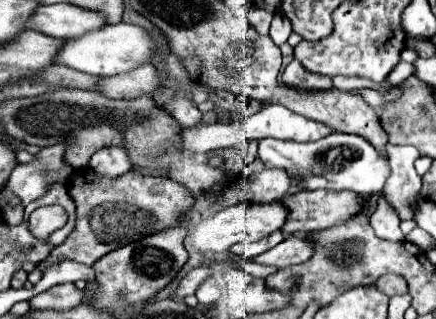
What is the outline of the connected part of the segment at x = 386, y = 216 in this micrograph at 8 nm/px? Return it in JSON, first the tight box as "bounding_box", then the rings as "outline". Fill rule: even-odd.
{"bounding_box":[371,197,403,241],"outline":[[[381,197],[377,203],[377,209],[371,213],[371,227],[375,229],[375,235],[379,239],[387,239],[387,241],[403,241],[403,233],[399,229],[399,217],[395,217],[395,211],[391,209],[391,205],[385,203],[385,199]]]}

